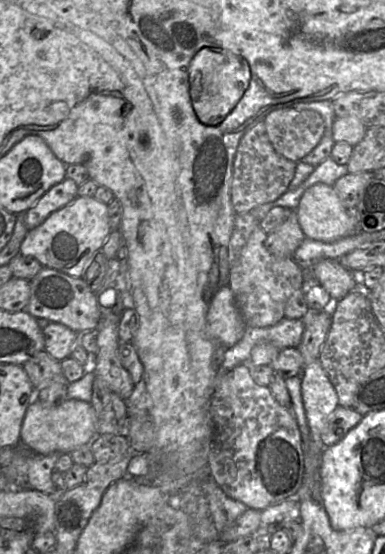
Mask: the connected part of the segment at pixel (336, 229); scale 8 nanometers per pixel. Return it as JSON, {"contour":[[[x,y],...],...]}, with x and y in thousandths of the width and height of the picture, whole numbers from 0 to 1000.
{"contour":[[[842,330],[816,332],[787,348],[769,383],[797,431],[857,439],[932,419],[927,395],[888,370],[868,338]]]}

